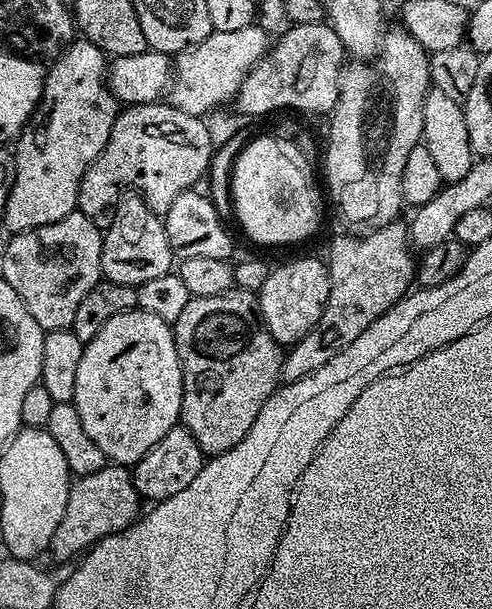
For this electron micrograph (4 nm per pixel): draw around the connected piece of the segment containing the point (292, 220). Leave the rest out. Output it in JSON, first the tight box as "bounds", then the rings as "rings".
{"bounds":[230,135,322,245],"rings":[[[270,135],[270,137],[258,137],[247,140],[246,146],[240,150],[232,161],[232,176],[230,179],[230,192],[234,194],[234,217],[236,221],[242,224],[242,229],[254,241],[259,241],[262,245],[290,245],[293,241],[302,241],[305,237],[310,237],[318,229],[318,220],[322,217],[322,211],[318,208],[314,201],[313,195],[317,193],[318,189],[314,186],[314,173],[311,162],[304,159],[304,155],[300,155],[300,151],[291,149],[289,145],[278,140],[277,136]]]}

